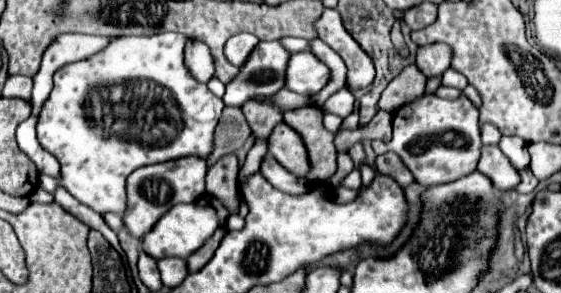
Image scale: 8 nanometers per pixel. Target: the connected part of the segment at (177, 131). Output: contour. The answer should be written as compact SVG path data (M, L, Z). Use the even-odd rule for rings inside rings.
M157 33L157 35L151 35L151 37L119 37L119 39L113 39L103 51L95 53L93 57L83 59L83 61L77 61L77 63L69 63L69 65L61 67L61 69L55 73L55 77L53 77L55 87L53 87L51 95L47 97L47 101L43 103L41 113L39 113L39 119L37 119L37 139L39 139L39 143L43 145L43 149L47 149L47 151L59 161L59 165L61 165L61 179L53 179L53 177L47 177L47 175L39 175L39 187L41 187L41 189L53 193L57 185L63 185L79 203L91 207L91 209L97 211L97 213L107 213L107 211L123 213L123 211L125 211L125 201L127 201L127 199L125 199L125 177L127 177L131 171L135 171L137 167L143 167L143 165L163 163L163 161L171 161L171 159L179 159L179 157L187 157L187 155L197 155L197 157L207 157L207 155L209 155L209 151L213 149L213 131L215 131L215 125L217 125L217 121L219 121L221 111L223 111L225 105L223 105L223 101L221 101L219 97L215 97L215 95L207 89L205 83L193 81L193 77L189 77L189 71L187 71L185 65L183 65L183 47L185 47L185 41L187 41L187 37L183 37L181 33ZM129 79L133 79L133 81L139 81L139 79L155 81L157 85L161 85L161 87L167 89L167 93L169 93L169 97L165 99L165 103L159 103L159 99L155 99L155 101L157 101L157 105L155 105L155 101L153 101L153 111L149 111L149 133L143 133L143 135L141 135L141 133L133 133L133 131L123 131L123 135L115 135L115 133L107 135L101 127L97 127L97 129L91 127L91 123L89 123L89 97L91 97L91 89L103 87L103 85L109 85L109 83L123 83L123 81L129 81Z

